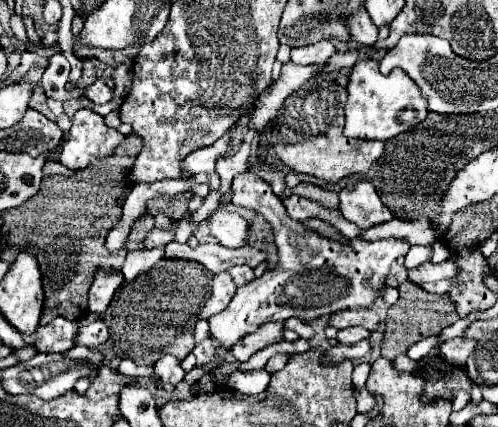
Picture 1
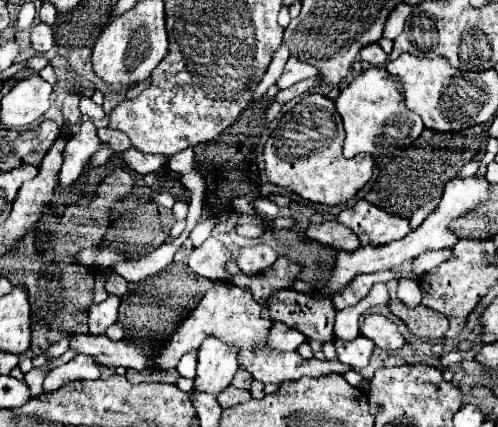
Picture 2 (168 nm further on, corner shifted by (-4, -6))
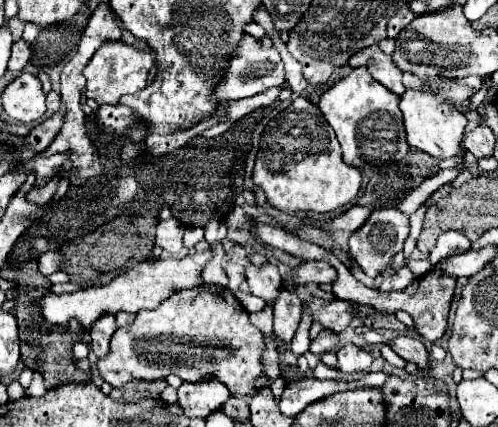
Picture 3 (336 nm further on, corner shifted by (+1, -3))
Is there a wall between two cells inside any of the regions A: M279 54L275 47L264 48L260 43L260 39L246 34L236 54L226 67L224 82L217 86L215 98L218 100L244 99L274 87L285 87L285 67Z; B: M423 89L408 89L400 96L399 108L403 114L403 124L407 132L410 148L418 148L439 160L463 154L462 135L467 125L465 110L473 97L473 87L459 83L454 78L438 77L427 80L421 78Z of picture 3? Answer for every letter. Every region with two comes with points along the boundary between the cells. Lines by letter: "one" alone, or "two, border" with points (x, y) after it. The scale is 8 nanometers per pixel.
A: one
B: one

